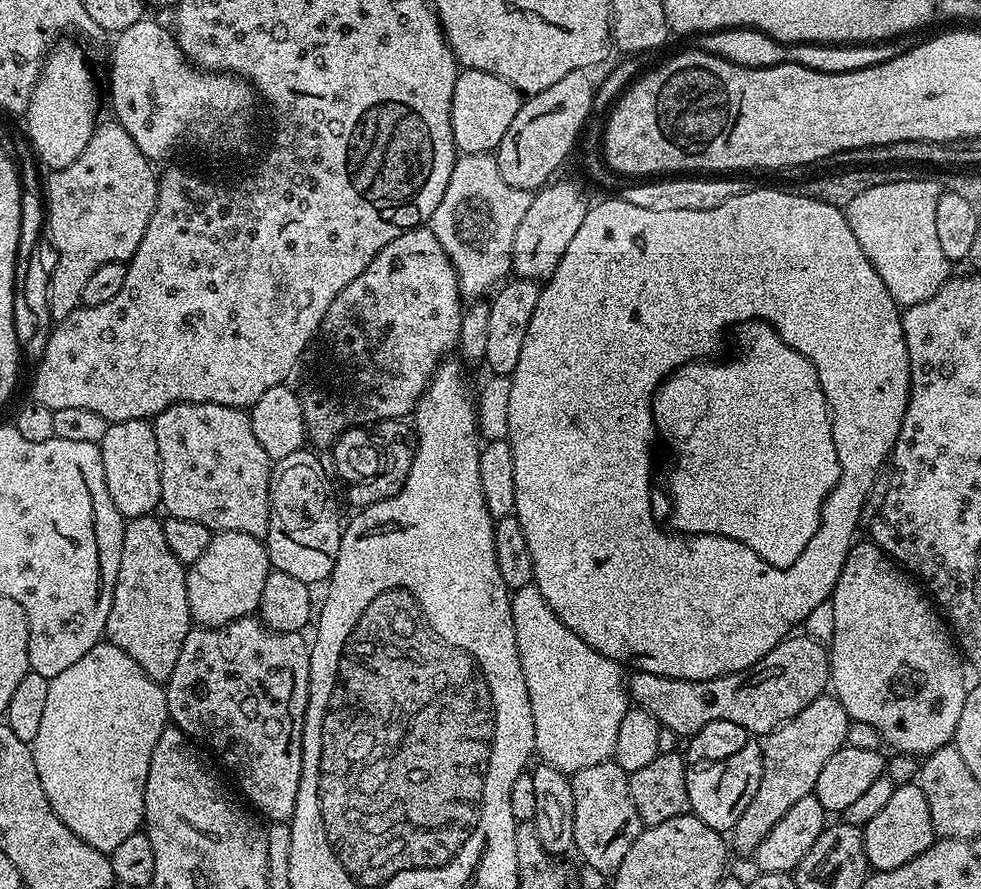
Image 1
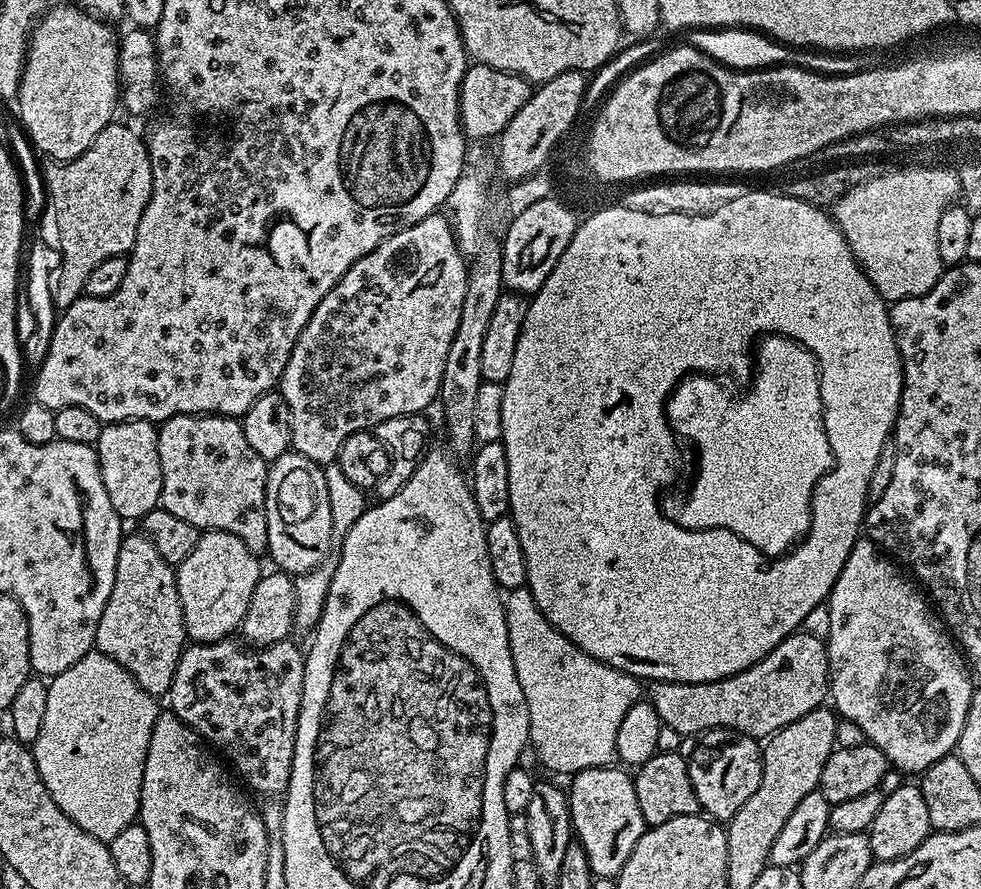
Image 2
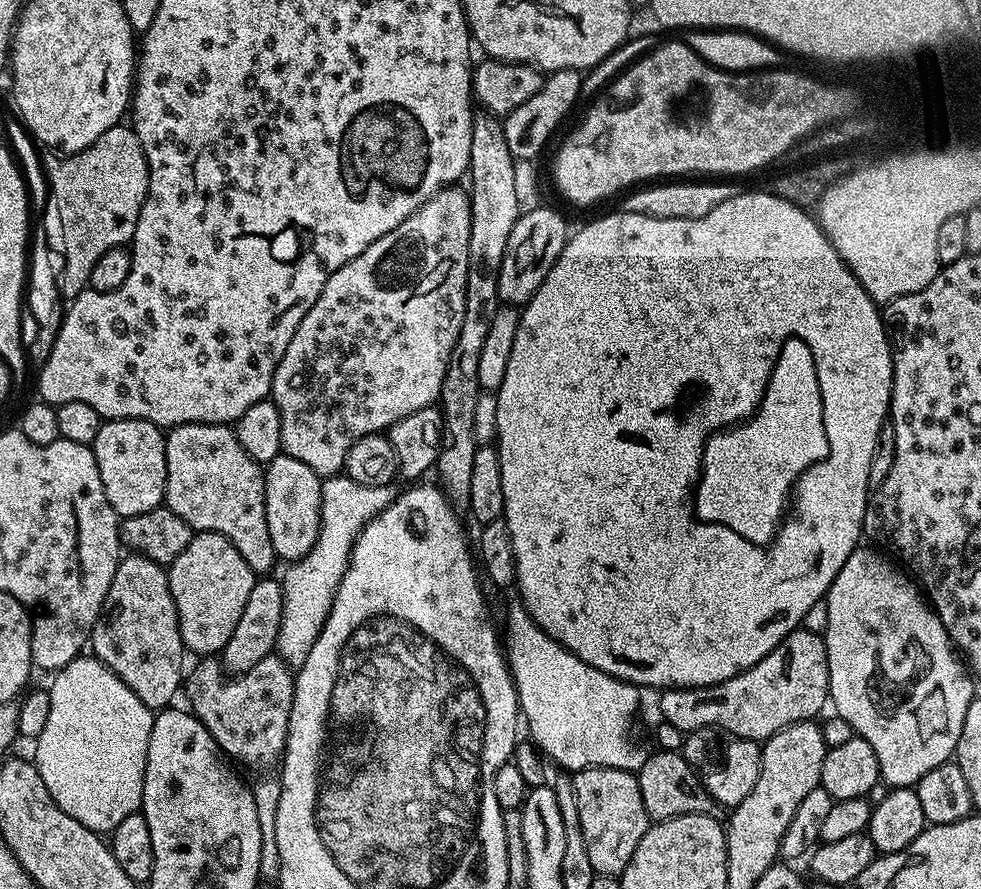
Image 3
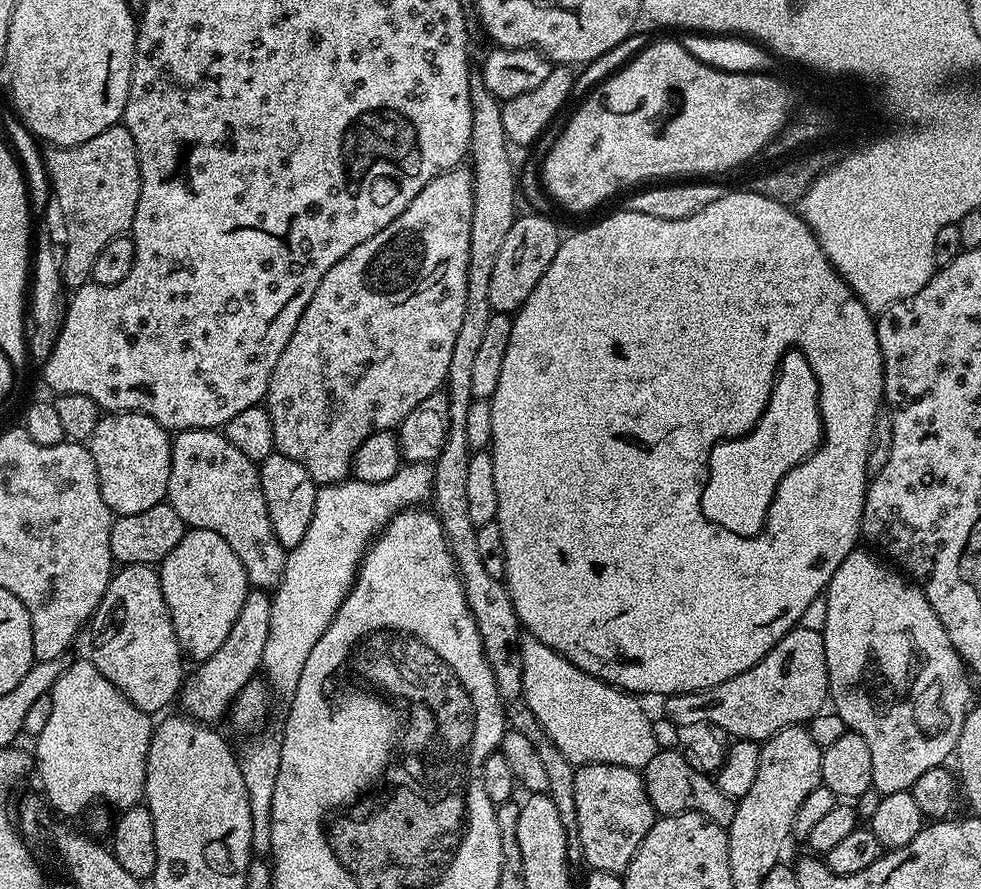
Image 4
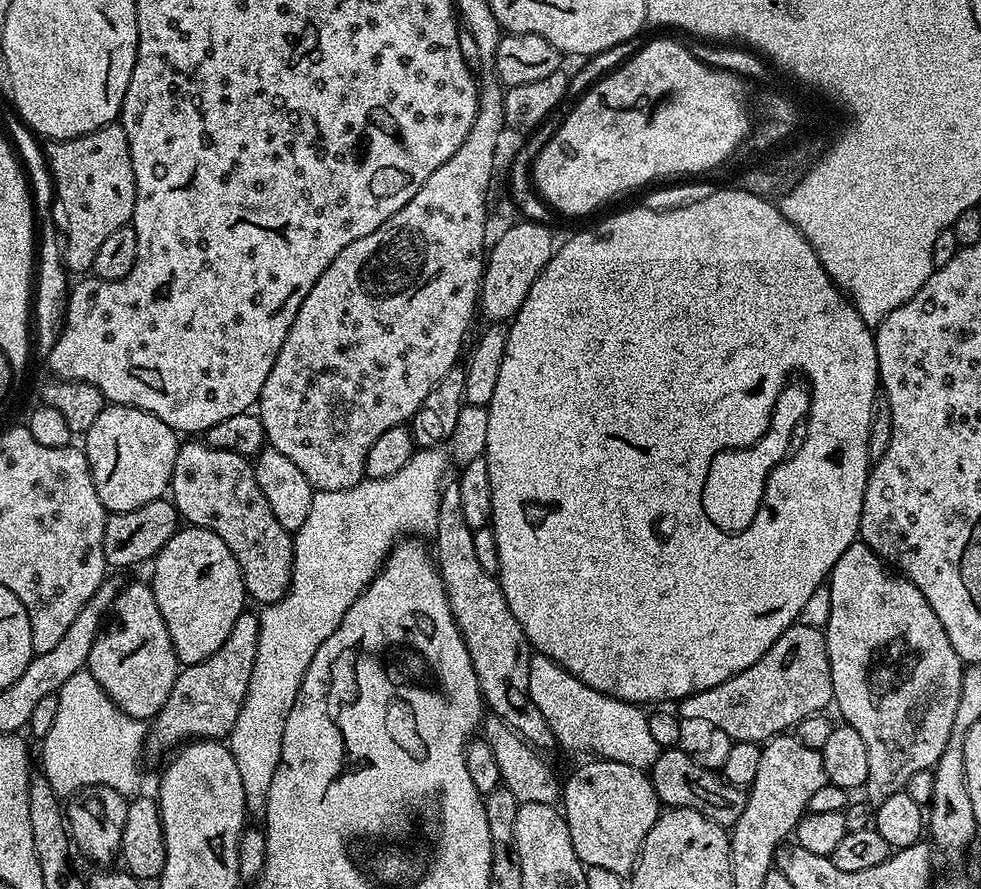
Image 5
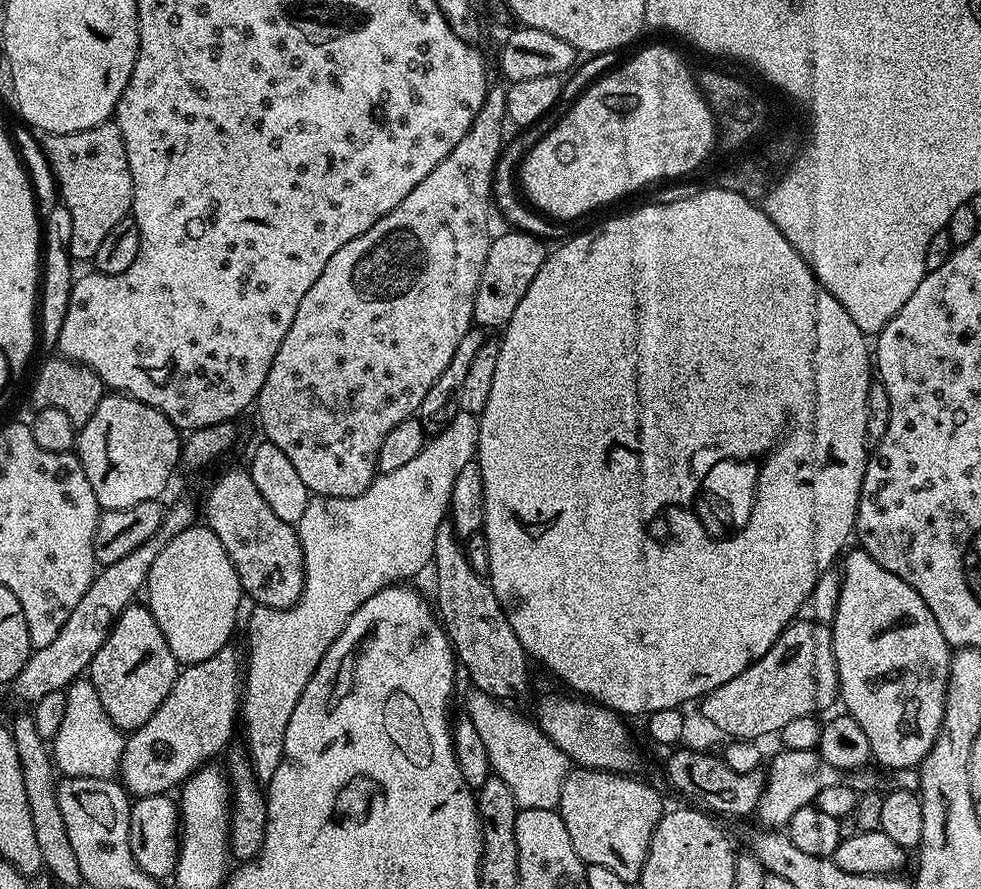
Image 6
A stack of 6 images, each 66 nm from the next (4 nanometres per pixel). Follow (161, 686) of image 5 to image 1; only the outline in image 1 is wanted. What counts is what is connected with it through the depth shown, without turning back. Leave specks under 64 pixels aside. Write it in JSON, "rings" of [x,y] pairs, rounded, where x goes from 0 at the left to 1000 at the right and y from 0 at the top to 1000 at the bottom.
{"rings":[[[158,579],[137,580],[127,588],[124,605],[124,628],[120,632],[120,655],[116,655],[116,673],[112,677],[112,691],[108,695],[106,715],[109,723],[120,727],[145,749],[145,754],[153,764],[169,767],[173,758],[177,758],[177,749],[181,745],[181,735],[186,732],[186,722],[190,722],[190,713],[198,704],[194,691],[194,677],[190,668],[190,636],[181,632],[169,614],[166,588]]]}

